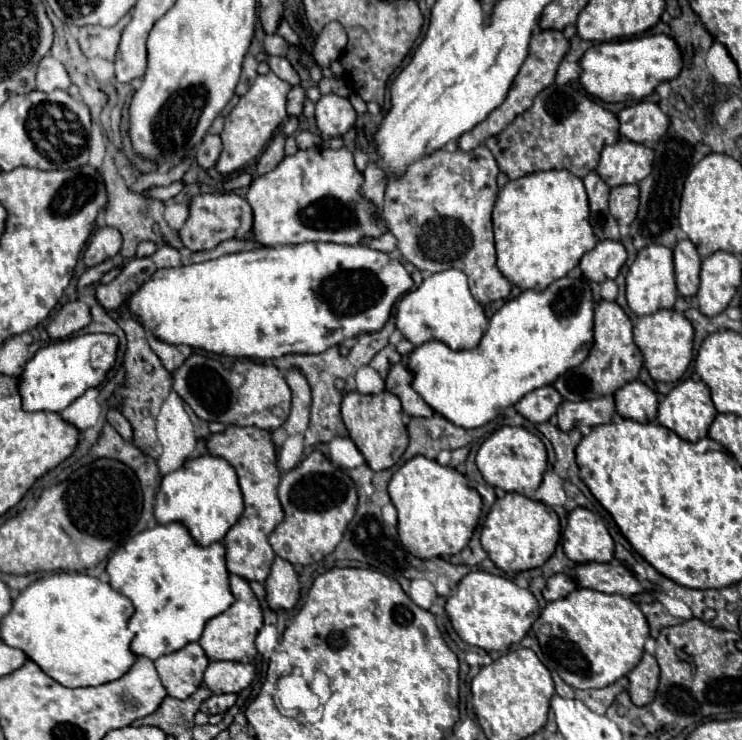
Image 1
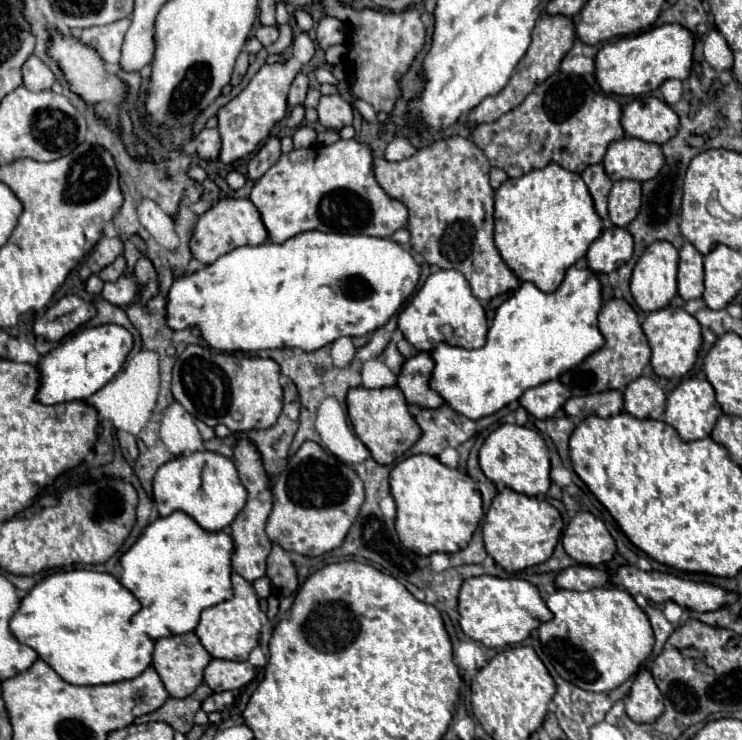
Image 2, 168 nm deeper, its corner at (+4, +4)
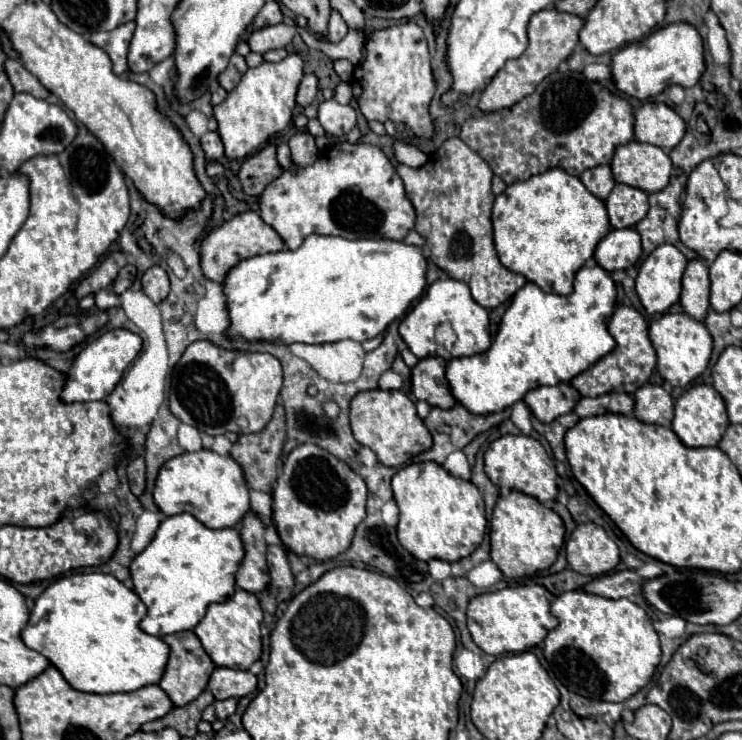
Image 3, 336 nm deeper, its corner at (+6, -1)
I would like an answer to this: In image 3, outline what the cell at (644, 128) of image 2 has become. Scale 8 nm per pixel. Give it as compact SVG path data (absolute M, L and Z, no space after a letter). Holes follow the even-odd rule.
M647 101L635 111L635 139L673 149L685 135L685 121L669 105Z

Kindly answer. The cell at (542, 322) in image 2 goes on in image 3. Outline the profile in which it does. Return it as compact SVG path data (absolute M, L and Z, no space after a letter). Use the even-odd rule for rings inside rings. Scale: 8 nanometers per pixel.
M599 265L581 267L575 291L567 297L545 293L539 285L527 281L503 315L493 345L485 353L457 357L447 363L453 397L471 413L487 415L521 401L529 389L571 381L615 349L615 339L607 329L615 297L615 281Z

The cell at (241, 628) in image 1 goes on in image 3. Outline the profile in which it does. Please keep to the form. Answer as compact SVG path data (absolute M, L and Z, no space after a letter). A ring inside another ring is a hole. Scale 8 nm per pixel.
M237 589L229 601L209 605L207 615L195 627L195 633L217 667L249 669L263 653L261 631L259 631L261 621L263 621L263 611L257 597L249 591Z

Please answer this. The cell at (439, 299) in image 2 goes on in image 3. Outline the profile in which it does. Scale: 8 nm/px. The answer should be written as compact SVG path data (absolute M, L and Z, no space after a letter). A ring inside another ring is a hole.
M439 279L435 281L427 293L421 297L421 301L411 309L409 315L405 315L405 319L399 325L399 333L403 337L403 341L407 343L407 347L419 357L449 357L449 353L445 351L445 347L435 343L435 329L439 327L439 323L453 323L453 331L457 335L457 341L453 345L451 357L465 357L465 355L477 355L489 349L491 345L491 333L489 333L489 313L485 307L481 307L477 301L473 301L469 287L463 281L457 279Z

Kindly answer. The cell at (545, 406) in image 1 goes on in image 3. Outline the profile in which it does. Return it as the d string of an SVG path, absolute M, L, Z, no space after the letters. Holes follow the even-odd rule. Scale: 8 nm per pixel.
M561 383L557 387L537 387L525 395L525 403L541 423L551 423L559 415L571 413L579 399L581 395L569 383Z

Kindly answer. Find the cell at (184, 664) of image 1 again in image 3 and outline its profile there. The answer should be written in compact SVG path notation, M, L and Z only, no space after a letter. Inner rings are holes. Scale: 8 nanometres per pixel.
M179 631L173 635L165 635L163 641L171 647L167 671L163 675L163 691L169 695L169 699L173 701L175 707L183 707L183 705L195 701L201 695L201 691L207 687L207 681L215 669L215 663L211 661L211 657L203 649L199 637L193 631Z

